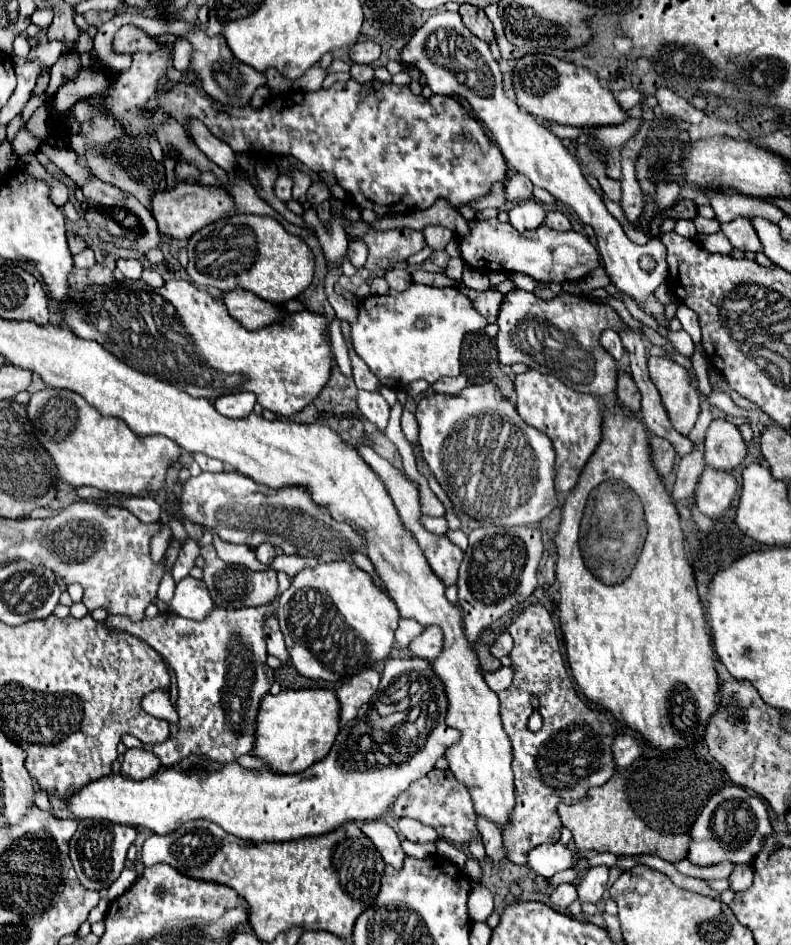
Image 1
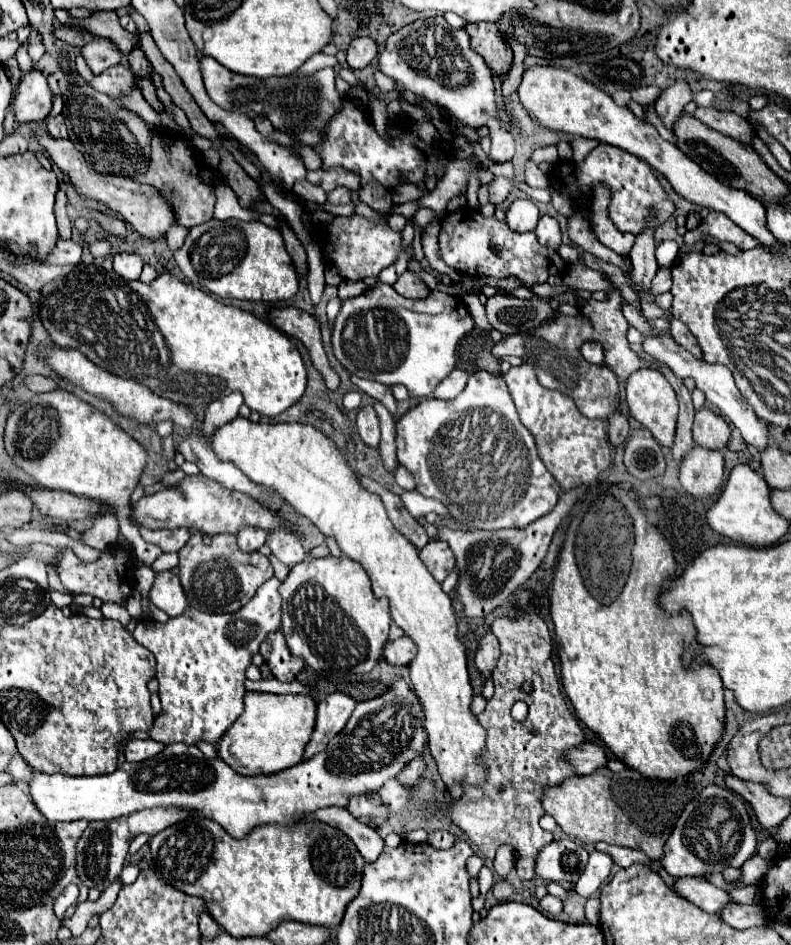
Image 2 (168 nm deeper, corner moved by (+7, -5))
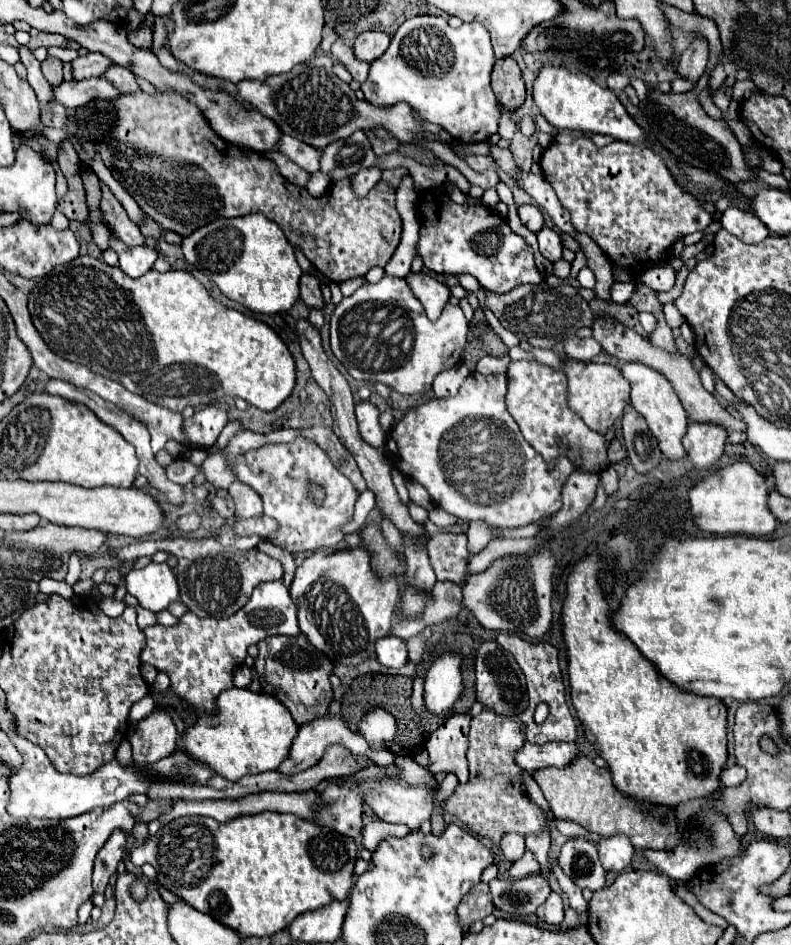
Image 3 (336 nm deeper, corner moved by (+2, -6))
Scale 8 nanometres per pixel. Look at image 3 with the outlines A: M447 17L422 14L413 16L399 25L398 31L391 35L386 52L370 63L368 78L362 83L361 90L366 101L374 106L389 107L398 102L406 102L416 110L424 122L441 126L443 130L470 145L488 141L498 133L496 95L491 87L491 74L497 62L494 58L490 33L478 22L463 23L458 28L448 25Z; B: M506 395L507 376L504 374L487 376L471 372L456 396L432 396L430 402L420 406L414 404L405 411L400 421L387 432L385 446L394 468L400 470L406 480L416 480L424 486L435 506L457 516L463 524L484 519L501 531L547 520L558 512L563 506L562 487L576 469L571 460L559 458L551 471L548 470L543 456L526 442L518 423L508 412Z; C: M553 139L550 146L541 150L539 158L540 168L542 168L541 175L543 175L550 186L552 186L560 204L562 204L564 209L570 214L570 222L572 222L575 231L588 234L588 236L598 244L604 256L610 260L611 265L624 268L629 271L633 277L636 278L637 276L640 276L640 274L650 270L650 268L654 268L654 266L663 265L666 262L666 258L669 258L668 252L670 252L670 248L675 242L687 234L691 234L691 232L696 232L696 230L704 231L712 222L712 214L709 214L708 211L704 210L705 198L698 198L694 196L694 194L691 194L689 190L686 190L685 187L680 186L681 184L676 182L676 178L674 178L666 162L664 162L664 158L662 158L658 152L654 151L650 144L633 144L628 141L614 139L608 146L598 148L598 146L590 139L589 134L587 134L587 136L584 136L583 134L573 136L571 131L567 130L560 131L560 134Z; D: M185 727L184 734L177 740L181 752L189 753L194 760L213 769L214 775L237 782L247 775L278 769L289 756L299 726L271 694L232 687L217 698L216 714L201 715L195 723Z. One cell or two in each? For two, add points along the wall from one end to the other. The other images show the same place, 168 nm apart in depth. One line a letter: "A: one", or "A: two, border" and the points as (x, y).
A: one
B: one
C: one
D: one

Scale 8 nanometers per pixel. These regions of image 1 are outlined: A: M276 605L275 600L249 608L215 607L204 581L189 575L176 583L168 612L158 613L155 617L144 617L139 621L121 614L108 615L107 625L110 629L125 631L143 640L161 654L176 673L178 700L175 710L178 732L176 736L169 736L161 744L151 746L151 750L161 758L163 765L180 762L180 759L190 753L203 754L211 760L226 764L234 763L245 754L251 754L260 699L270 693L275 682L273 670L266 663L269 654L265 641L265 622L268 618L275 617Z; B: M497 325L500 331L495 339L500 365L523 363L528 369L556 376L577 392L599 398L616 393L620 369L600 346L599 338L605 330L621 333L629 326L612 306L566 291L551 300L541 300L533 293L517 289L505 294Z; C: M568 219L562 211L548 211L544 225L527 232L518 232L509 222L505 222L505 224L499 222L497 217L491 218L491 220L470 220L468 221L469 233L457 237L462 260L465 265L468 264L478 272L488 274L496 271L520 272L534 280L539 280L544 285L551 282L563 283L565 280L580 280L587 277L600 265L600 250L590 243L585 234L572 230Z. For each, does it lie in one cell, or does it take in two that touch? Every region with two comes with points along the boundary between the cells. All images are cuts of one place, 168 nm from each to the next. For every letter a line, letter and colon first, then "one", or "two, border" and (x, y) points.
A: two, border (215, 607), (199, 620), (182, 617), (169, 611)
B: one
C: two, border (544, 225), (560, 231), (571, 229)

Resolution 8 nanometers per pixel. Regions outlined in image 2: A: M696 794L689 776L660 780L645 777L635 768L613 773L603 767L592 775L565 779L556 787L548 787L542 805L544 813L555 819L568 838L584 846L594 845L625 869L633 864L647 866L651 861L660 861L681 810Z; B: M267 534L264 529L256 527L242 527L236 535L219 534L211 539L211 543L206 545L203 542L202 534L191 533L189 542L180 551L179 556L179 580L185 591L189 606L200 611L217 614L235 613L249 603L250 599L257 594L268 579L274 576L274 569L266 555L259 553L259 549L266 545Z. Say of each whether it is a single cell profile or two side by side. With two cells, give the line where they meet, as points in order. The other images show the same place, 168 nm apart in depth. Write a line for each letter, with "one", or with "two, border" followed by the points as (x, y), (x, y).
A: two, border (594, 845), (603, 840), (609, 844), (638, 848), (653, 860)
B: two, border (236, 536), (236, 543), (244, 552), (258, 552)

